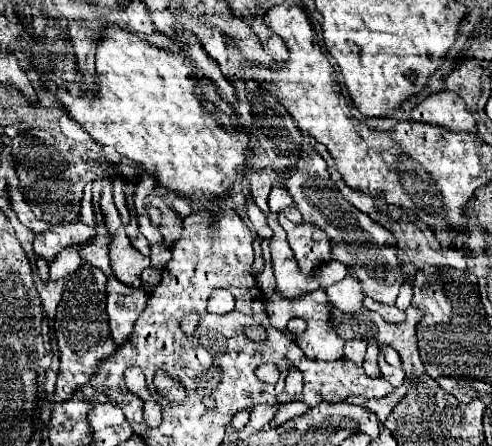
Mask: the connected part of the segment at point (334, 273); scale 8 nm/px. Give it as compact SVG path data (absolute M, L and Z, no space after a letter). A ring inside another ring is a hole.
M329 262L329 264L321 266L321 270L317 270L317 280L323 288L327 288L327 286L343 280L345 274L347 274L347 268L341 266L341 262Z

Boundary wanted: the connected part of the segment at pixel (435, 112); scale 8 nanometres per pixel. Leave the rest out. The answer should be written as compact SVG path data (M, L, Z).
M449 90L429 94L411 110L411 118L417 122L445 126L449 130L475 132L475 118L465 108L463 98Z

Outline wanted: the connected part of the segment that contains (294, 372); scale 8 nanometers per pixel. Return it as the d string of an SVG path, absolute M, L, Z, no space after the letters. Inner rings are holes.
M297 368L289 370L289 376L285 378L285 390L287 390L287 394L291 394L291 396L299 396L301 394L299 376L301 376L301 372Z

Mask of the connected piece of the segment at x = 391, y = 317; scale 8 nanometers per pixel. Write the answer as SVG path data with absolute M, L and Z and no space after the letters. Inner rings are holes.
M365 298L363 304L365 304L369 310L379 312L379 314L383 316L383 320L387 320L387 322L391 322L391 324L399 324L399 322L405 320L405 312L399 310L397 306L385 306L385 304L379 304L379 302L369 300L369 298Z

